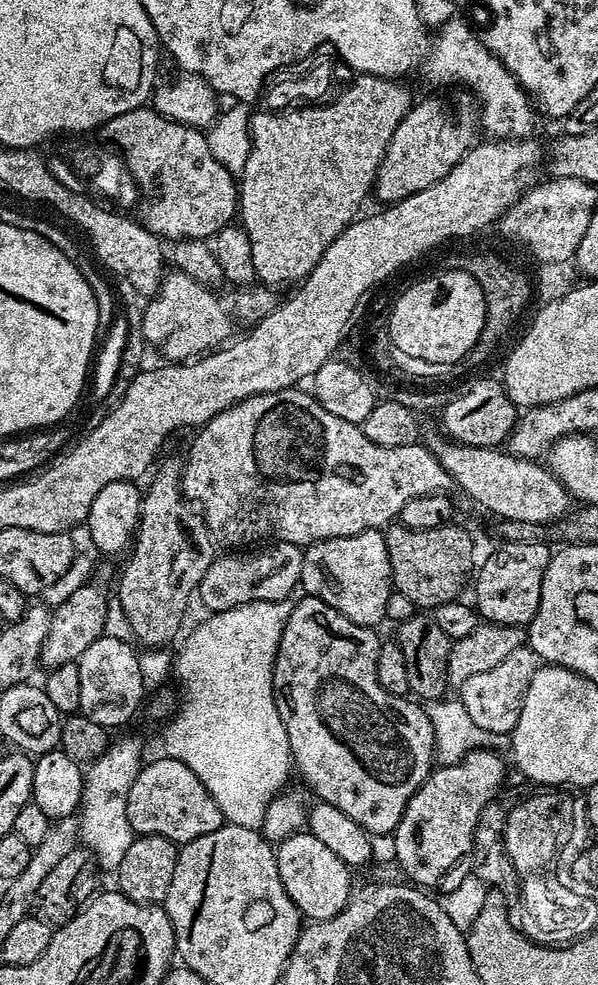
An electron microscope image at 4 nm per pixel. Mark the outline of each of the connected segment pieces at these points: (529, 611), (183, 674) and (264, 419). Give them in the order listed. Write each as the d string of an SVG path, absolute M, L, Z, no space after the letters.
M518 540L515 542L504 542L501 543L501 548L497 550L493 556L488 556L484 560L484 565L479 568L474 576L474 584L476 580L476 600L474 599L474 607L481 619L481 621L490 623L490 624L501 624L502 626L510 626L511 628L518 628L521 626L527 626L531 624L532 620L536 616L536 611L538 610L538 602L542 598L542 578L546 574L546 566L550 561L552 561L552 552L550 551L549 545L544 542L533 542L530 540Z
M291 599L275 600L274 602L250 602L238 606L234 610L205 615L205 620L189 634L188 641L180 648L180 653L176 652L174 656L174 680L176 678L180 683L181 693L179 692L178 707L174 715L163 725L163 728L165 727L163 751L174 759L180 760L186 766L190 766L190 770L194 770L194 774L198 774L198 782L202 782L202 786L206 786L206 790L214 798L214 802L218 802L218 810L222 810L224 819L229 824L259 829L264 823L264 815L270 802L276 797L277 792L287 785L284 783L288 780L292 751L290 742L286 738L286 726L282 726L282 718L278 714L278 706L272 693L272 667L276 661L276 651L280 645L282 630L292 613L292 605Z
M299 387L287 388L281 392L258 394L238 402L232 408L227 408L218 413L208 424L203 425L195 433L192 445L188 448L188 457L183 457L182 471L180 473L180 488L184 491L185 500L191 502L204 518L204 524L217 541L228 546L256 546L261 542L290 542L307 546L317 544L319 540L353 536L371 528L380 530L391 525L399 517L400 511L408 502L419 496L439 496L453 491L452 475L440 464L440 460L432 453L431 447L424 448L420 442L410 445L386 448L376 445L364 434L361 425L351 424L342 418L334 418L330 410L326 410L316 400L315 395L308 396Z

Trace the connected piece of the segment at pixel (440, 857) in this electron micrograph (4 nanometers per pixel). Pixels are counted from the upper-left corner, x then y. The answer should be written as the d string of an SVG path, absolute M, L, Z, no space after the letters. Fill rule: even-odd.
M477 750L474 752L466 752L463 756L460 757L459 760L454 764L449 764L447 766L440 766L433 771L432 775L425 780L424 784L418 791L412 795L410 798L410 802L406 806L406 810L402 814L402 818L398 822L398 826L395 830L396 837L396 858L395 863L397 865L400 864L400 868L405 872L407 879L411 881L413 885L419 886L424 890L436 890L432 888L440 888L443 884L448 884L447 886L452 886L457 883L465 875L466 869L464 867L469 867L470 857L474 852L474 841L476 839L476 828L480 824L480 816L483 814L484 809L489 807L493 803L492 800L496 796L496 791L499 790L500 787L504 784L504 760L505 757L501 755L499 752L494 752L491 750Z

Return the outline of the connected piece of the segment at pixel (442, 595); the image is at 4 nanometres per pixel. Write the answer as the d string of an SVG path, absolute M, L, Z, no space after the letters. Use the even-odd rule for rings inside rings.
M396 522L384 532L386 554L390 554L390 570L392 571L392 586L397 593L404 595L417 608L434 610L457 599L461 595L464 583L469 583L472 568L472 536L464 528L459 528L456 522L444 524L434 532L410 532L403 524Z

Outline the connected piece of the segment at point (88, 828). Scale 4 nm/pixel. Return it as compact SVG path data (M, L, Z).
M115 737L103 755L89 765L85 773L84 793L80 799L78 812L79 839L93 859L97 859L108 872L114 872L121 864L130 842L136 837L126 815L126 798L143 764L142 744L136 737Z

